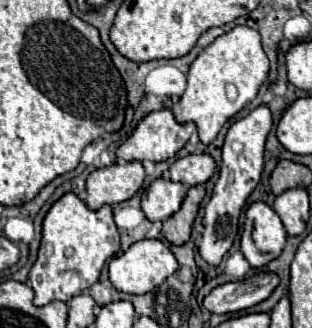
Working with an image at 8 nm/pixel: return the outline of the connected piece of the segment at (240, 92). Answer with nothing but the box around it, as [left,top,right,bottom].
[174,25,270,145]

